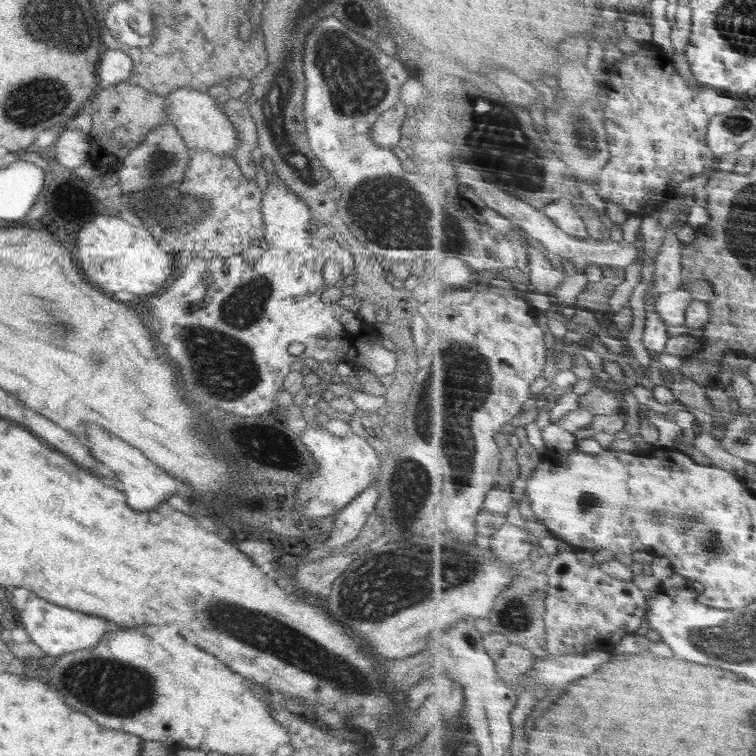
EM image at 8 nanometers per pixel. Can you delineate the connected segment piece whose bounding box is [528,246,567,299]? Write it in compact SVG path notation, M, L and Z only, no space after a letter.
M533 246L528 247L530 247L528 266L530 266L531 282L537 292L547 294L554 299L554 292L564 284L567 276L558 272L543 252Z

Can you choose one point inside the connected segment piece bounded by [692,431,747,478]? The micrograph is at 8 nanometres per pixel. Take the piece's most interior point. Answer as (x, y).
(704, 442)

